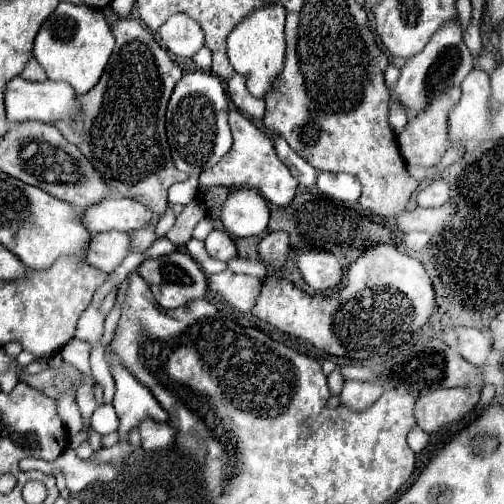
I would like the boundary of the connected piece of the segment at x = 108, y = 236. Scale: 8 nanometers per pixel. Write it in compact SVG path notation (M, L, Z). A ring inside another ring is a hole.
M100 232L90 238L90 244L84 252L84 260L90 266L96 266L108 274L124 260L128 254L128 234L126 232Z

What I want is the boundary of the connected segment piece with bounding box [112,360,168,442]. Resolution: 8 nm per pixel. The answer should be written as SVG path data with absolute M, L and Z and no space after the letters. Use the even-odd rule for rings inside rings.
M112 360L112 376L116 380L116 394L112 404L120 420L118 442L128 440L128 434L144 420L168 422L168 412L124 366L120 366L118 360Z

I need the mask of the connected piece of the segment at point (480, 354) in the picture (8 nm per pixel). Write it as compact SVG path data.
M460 328L458 330L458 352L468 362L482 366L492 352L490 336L476 328Z

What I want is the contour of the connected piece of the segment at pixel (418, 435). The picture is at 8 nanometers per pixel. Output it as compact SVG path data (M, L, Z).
M414 426L414 428L408 432L408 444L410 444L410 448L412 448L414 452L424 450L424 448L428 446L428 442L430 442L430 436L428 436L424 430L420 430L418 426Z

